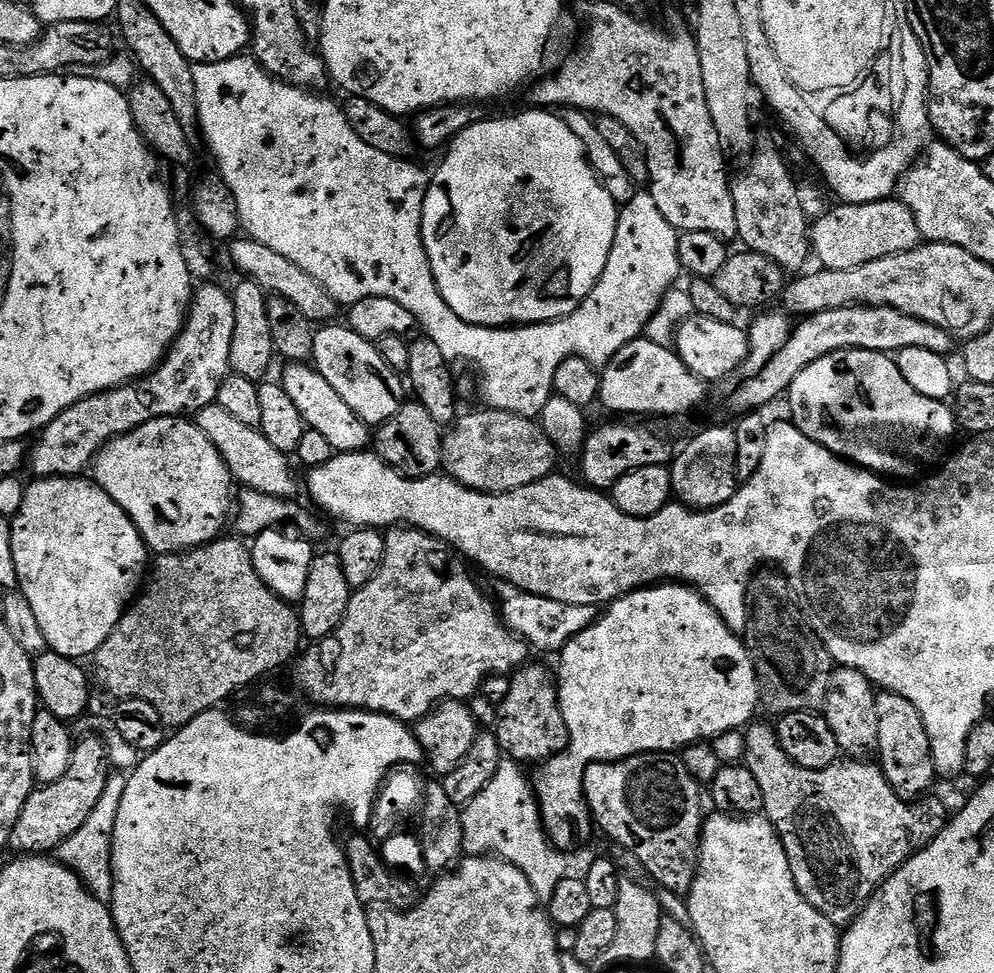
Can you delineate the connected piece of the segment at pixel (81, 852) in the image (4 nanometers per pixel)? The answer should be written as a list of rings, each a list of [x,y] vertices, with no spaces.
[[[111,771],[105,782],[105,789],[98,802],[91,810],[89,818],[74,834],[61,842],[58,849],[60,863],[66,865],[70,871],[80,875],[80,881],[86,885],[90,892],[97,898],[108,902],[112,899],[112,887],[114,886],[114,874],[112,873],[112,839],[114,838],[114,822],[118,822],[118,806],[122,806],[122,794],[126,794],[126,782],[128,776],[125,773]]]

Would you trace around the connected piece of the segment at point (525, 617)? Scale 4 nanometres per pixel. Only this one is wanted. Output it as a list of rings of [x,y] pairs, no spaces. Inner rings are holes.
[[[503,582],[495,585],[494,599],[500,609],[504,624],[519,636],[525,644],[540,652],[559,654],[582,630],[586,630],[598,618],[597,606],[574,606],[570,602],[554,602],[554,598],[542,598],[538,594],[523,592],[518,586]]]

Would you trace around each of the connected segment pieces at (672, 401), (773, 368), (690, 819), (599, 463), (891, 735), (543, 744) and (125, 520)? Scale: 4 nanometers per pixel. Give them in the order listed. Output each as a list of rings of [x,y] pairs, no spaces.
[[[641,338],[630,342],[626,346],[622,346],[622,350],[618,350],[618,354],[614,354],[614,358],[609,364],[603,365],[602,371],[600,372],[600,398],[598,401],[599,407],[609,408],[612,412],[625,412],[625,417],[636,418],[632,416],[680,416],[683,412],[688,412],[691,408],[696,408],[704,400],[704,388],[705,385],[702,381],[693,374],[692,371],[682,362],[682,358],[667,344],[659,344],[653,340],[647,338]]]
[[[855,304],[853,308],[819,312],[816,316],[803,317],[793,327],[786,346],[782,346],[782,350],[778,350],[778,354],[774,354],[774,358],[766,362],[766,366],[757,376],[747,377],[743,381],[745,384],[732,396],[732,408],[736,414],[767,409],[767,404],[774,403],[779,396],[781,399],[787,393],[794,378],[798,378],[798,374],[802,374],[806,366],[847,348],[861,348],[885,354],[917,348],[918,350],[934,350],[934,354],[947,357],[952,343],[954,343],[954,337],[951,332],[886,306]]]
[[[647,752],[646,754],[638,754],[631,756],[625,760],[611,760],[610,762],[597,762],[589,764],[586,774],[584,775],[584,796],[588,799],[588,806],[592,810],[594,824],[597,829],[600,828],[613,840],[616,844],[621,844],[654,879],[661,885],[663,891],[675,892],[677,894],[686,894],[692,889],[692,883],[696,877],[696,870],[700,866],[700,833],[706,819],[706,811],[704,812],[704,800],[700,797],[702,785],[692,777],[690,770],[686,770],[683,759],[679,755],[670,752]]]
[[[635,423],[616,424],[613,428],[600,428],[589,431],[582,449],[584,456],[584,477],[585,485],[597,490],[611,490],[630,470],[642,470],[642,466],[665,466],[671,465],[674,459],[674,448],[671,448],[664,440],[651,436],[644,428],[635,428]]]
[[[881,691],[877,695],[876,705],[878,706],[878,763],[883,768],[890,786],[899,796],[905,798],[920,798],[931,793],[928,791],[931,790],[932,783],[937,783],[938,780],[932,757],[934,749],[918,706],[914,706],[914,702],[902,698],[898,694],[886,691]]]
[[[529,662],[511,673],[510,694],[506,694],[506,702],[498,706],[494,731],[500,741],[501,753],[524,766],[539,766],[550,757],[566,751],[570,746],[568,727],[560,709],[557,677],[553,673],[551,676],[535,662]]]
[[[45,476],[33,479],[31,482],[33,484],[29,483],[25,487],[22,506],[18,510],[18,514],[11,517],[10,520],[14,570],[18,574],[18,590],[24,595],[26,602],[30,602],[30,606],[34,610],[34,618],[38,618],[38,626],[46,638],[48,648],[68,659],[80,662],[84,660],[83,656],[95,657],[102,642],[106,642],[106,638],[110,638],[114,626],[118,626],[118,622],[124,616],[125,608],[133,603],[134,597],[145,579],[146,569],[150,564],[150,553],[147,546],[144,545],[142,534],[136,529],[134,522],[126,514],[126,510],[122,510],[122,506],[118,506],[115,496],[106,494],[106,490],[102,490],[91,479],[78,476]]]

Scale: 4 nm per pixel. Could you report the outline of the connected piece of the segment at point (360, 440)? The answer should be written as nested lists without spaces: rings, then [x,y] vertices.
[[[292,362],[287,367],[288,369],[285,370],[284,377],[282,377],[286,394],[290,394],[294,406],[298,406],[298,414],[302,414],[305,425],[308,428],[318,430],[318,434],[323,434],[329,440],[330,446],[334,446],[337,454],[342,452],[362,452],[373,443],[374,432],[370,425],[362,418],[358,418],[358,414],[354,414],[350,410],[350,406],[346,406],[346,402],[342,402],[342,398],[338,398],[338,390],[334,390],[334,386],[330,386],[330,382],[326,382],[326,378],[322,378],[322,374],[317,372],[311,363]]]

